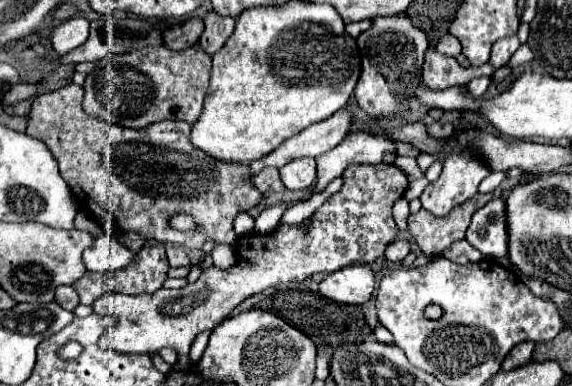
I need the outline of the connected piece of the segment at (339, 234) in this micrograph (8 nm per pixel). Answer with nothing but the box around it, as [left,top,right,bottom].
[92,163,408,369]

